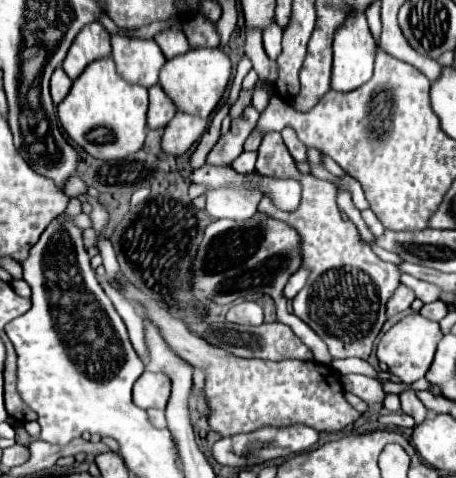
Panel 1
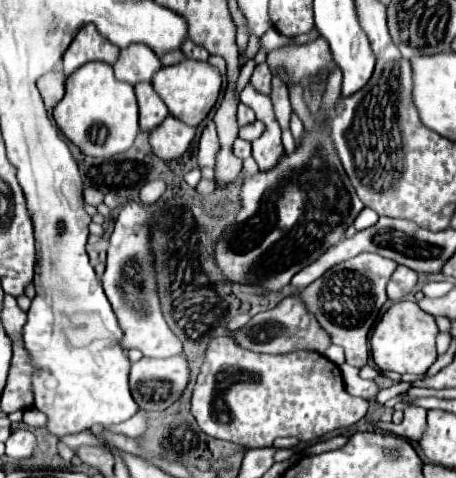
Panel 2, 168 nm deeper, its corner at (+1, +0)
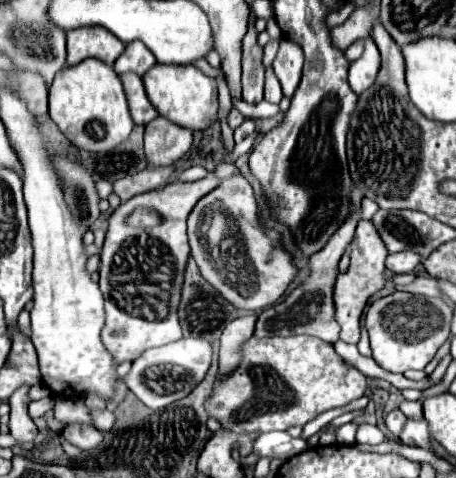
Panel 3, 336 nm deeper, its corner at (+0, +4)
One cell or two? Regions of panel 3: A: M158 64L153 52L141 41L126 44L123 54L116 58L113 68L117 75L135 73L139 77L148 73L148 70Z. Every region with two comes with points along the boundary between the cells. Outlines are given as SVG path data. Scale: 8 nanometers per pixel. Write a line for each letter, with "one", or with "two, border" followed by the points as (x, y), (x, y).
A: one

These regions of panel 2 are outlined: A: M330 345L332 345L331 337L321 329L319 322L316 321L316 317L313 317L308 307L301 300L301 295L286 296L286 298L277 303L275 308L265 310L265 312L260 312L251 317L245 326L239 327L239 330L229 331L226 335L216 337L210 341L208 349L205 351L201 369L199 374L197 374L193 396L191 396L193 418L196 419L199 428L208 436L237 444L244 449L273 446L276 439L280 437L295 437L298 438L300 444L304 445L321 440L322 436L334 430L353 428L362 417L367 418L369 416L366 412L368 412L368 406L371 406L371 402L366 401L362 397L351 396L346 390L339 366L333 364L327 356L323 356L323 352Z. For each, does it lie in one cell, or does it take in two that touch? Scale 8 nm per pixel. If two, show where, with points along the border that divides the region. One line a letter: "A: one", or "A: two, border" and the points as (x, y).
A: two, border (228, 333), (240, 345), (252, 351), (285, 353), (295, 349), (311, 349), (322, 354)

